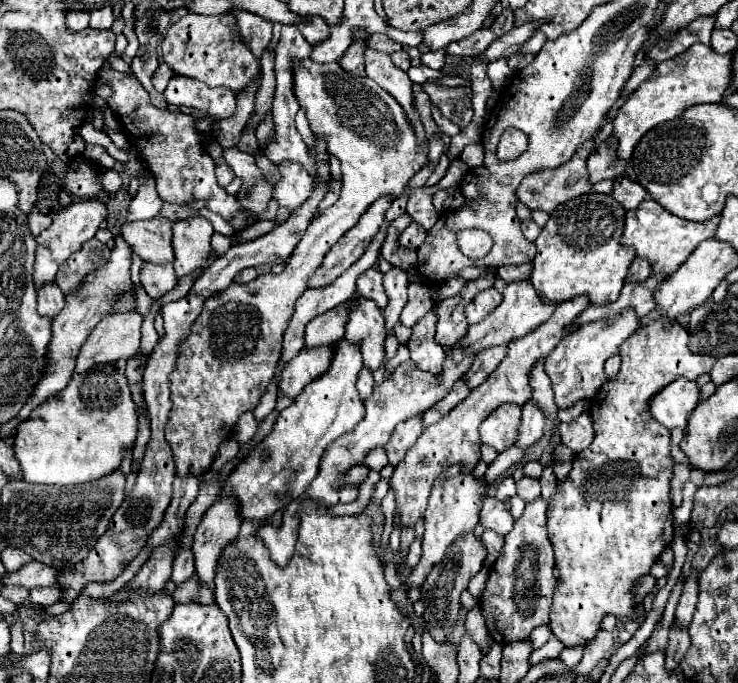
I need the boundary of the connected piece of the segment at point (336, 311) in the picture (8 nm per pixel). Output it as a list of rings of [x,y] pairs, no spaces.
[[[342,303],[330,311],[322,313],[306,325],[306,331],[304,331],[304,347],[306,349],[320,347],[320,345],[332,345],[344,337],[346,305],[348,303]]]

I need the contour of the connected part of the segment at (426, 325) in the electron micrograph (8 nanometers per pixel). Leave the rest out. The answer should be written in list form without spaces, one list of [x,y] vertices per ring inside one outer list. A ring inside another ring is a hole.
[[[430,311],[412,327],[408,349],[410,349],[410,359],[414,361],[414,365],[418,365],[418,369],[438,375],[444,369],[446,351],[442,345],[436,345],[434,331],[436,331],[436,317]]]

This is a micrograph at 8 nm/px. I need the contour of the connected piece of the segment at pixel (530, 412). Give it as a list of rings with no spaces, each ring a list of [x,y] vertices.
[[[526,401],[526,405],[522,405],[522,423],[518,427],[518,439],[514,447],[524,451],[530,449],[544,435],[544,423],[546,417],[542,411],[532,401]]]

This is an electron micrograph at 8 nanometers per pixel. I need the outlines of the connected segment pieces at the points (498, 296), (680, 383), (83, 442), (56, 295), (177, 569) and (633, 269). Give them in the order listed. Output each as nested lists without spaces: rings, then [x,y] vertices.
[[[496,287],[484,289],[480,291],[470,305],[466,307],[466,319],[468,323],[480,323],[482,319],[486,319],[498,305],[502,303],[502,293]]]
[[[678,377],[648,401],[648,411],[668,429],[686,429],[688,417],[698,405],[698,395],[694,381]]]
[[[96,365],[82,375],[72,375],[56,399],[34,409],[34,415],[16,427],[14,453],[22,467],[22,479],[44,485],[78,485],[110,475],[132,451],[138,419],[128,379],[116,365]]]
[[[46,285],[38,291],[38,313],[50,321],[66,307],[66,297],[56,285]]]
[[[178,549],[178,555],[172,565],[172,575],[170,581],[176,585],[182,585],[186,579],[190,579],[194,573],[194,555],[190,549]]]
[[[636,257],[630,267],[628,267],[628,275],[626,275],[626,283],[632,281],[646,281],[646,277],[650,277],[650,265],[648,261],[642,261],[642,257]]]

